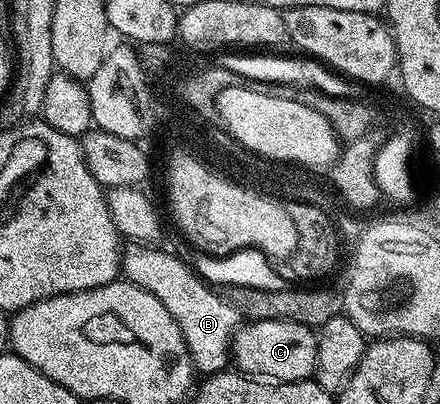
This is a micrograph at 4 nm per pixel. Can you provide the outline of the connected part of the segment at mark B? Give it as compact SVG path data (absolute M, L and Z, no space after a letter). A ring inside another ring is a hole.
M127 245L121 264L125 281L144 288L152 296L156 296L156 300L160 300L164 308L168 308L172 320L184 336L190 350L190 359L194 361L195 371L199 375L221 374L232 362L234 333L240 325L238 310L217 289L207 285L195 273L189 261L182 261L173 252L165 254L160 249L153 245Z

